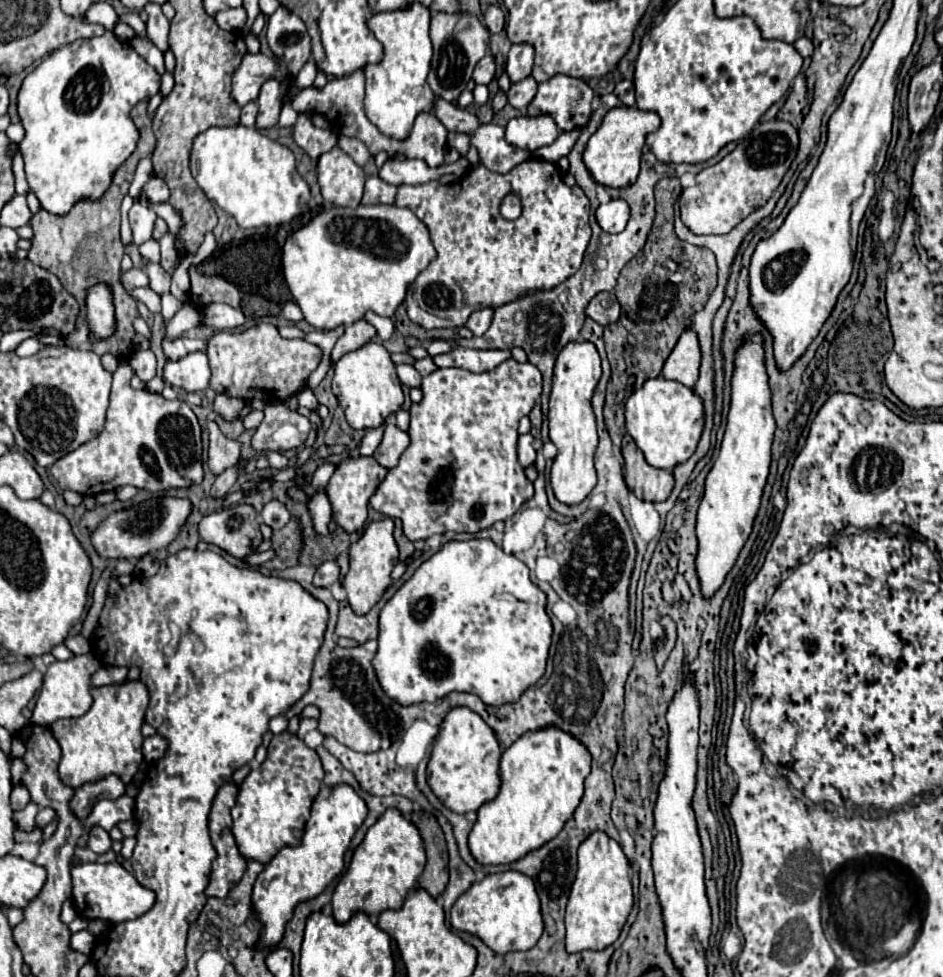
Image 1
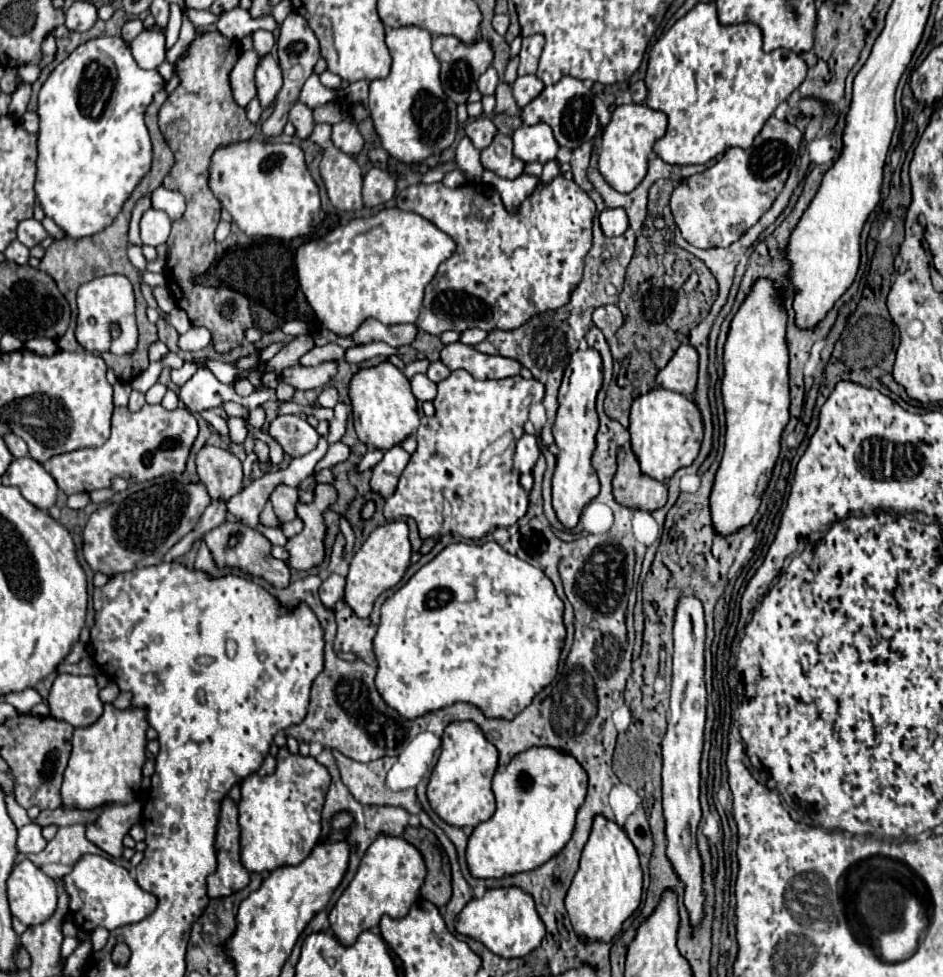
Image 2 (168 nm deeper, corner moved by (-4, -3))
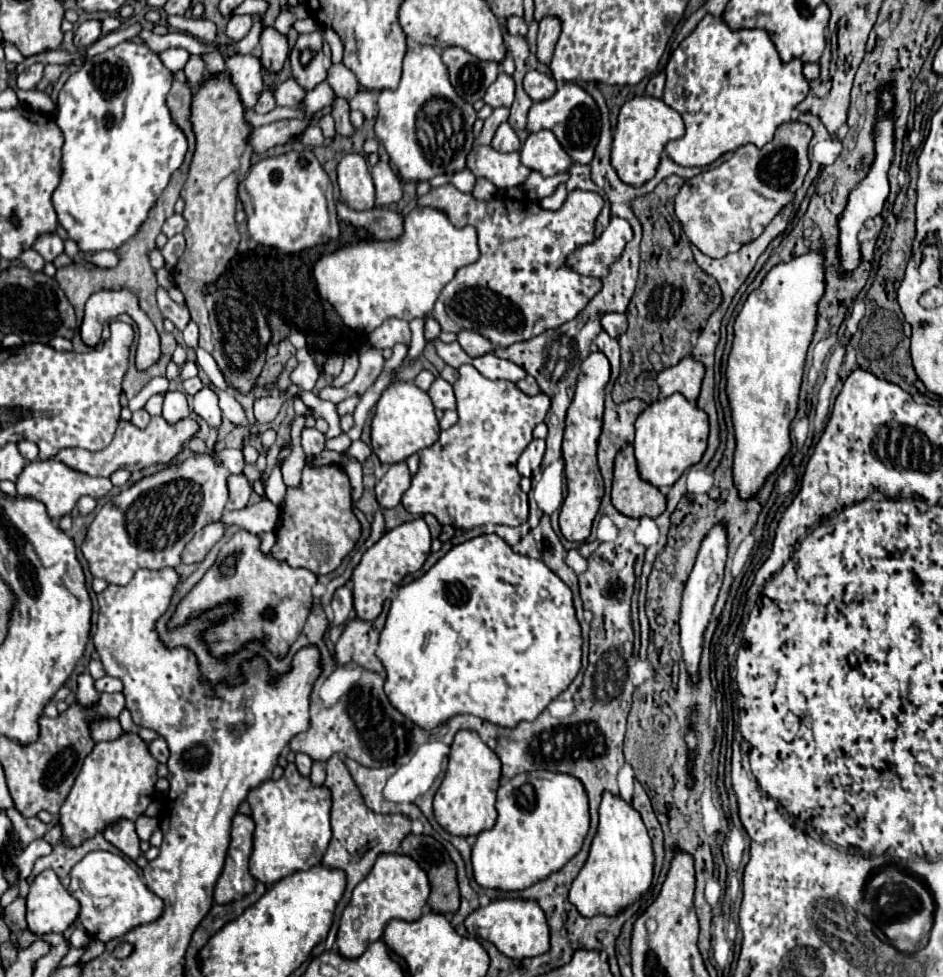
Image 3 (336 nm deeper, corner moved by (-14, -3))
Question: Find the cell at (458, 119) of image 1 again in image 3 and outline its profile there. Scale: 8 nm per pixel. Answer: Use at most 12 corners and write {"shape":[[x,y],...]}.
{"shape":[[508,123],[498,125],[492,147],[502,153],[520,149]]}

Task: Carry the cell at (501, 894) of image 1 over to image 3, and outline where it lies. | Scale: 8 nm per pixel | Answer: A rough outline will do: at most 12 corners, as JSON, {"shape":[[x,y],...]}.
{"shape":[[496,899],[466,917],[510,959],[550,949],[534,899]]}

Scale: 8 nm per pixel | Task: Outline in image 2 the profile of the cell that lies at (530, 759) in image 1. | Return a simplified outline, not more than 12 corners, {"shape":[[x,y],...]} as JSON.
{"shape":[[550,747],[498,769],[472,877],[544,865],[572,837],[588,775]]}

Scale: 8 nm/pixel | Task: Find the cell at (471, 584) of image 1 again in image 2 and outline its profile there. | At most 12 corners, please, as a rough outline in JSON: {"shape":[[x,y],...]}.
{"shape":[[496,541],[452,543],[382,605],[376,689],[414,719],[514,719],[564,603]]}

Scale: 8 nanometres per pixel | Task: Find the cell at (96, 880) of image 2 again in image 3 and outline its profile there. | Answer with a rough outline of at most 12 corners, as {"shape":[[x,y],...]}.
{"shape":[[110,851],[70,871],[92,939],[152,923],[164,901]]}

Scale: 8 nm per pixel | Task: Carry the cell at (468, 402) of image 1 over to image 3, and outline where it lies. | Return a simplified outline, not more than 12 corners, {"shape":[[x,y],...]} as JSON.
{"shape":[[462,365],[458,423],[402,505],[440,525],[520,525],[518,457],[550,409]]}

